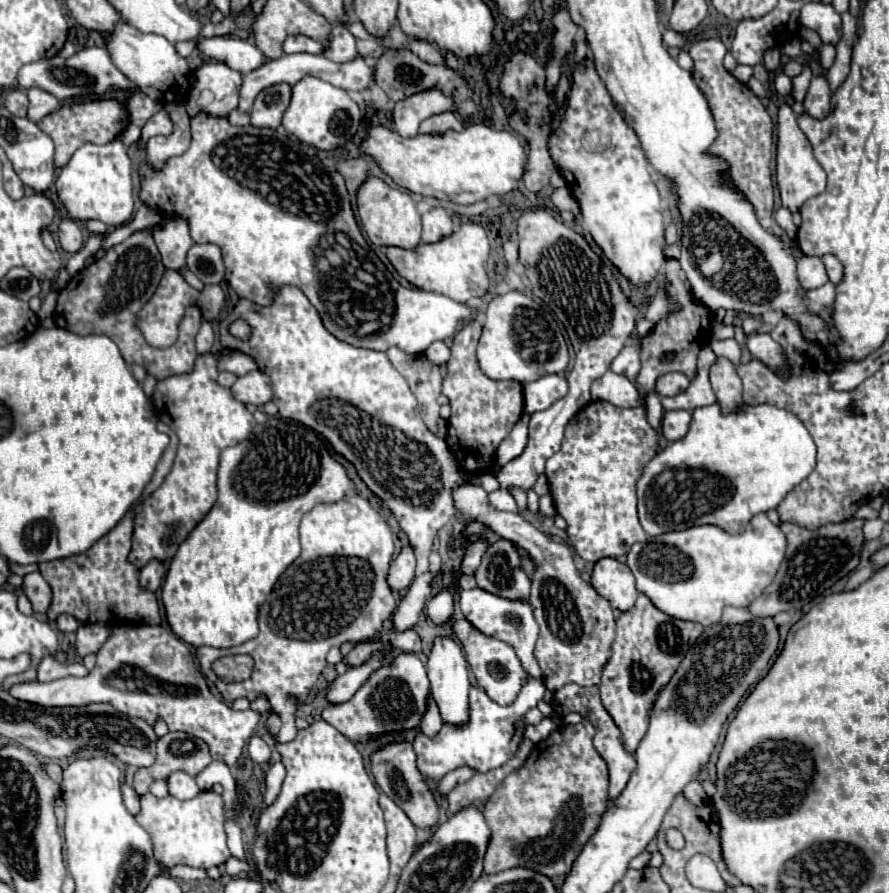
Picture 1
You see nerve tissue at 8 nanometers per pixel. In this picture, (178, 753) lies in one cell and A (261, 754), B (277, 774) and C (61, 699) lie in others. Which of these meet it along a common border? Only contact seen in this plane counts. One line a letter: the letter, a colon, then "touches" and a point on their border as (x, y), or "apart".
A: apart
B: apart
C: touches (196, 737)

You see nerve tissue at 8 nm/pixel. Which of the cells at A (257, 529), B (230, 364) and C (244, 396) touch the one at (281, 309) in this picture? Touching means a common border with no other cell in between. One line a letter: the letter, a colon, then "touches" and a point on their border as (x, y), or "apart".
A: touches (304, 425)
B: touches (249, 356)
C: touches (269, 381)

